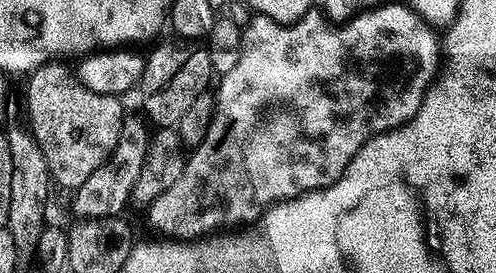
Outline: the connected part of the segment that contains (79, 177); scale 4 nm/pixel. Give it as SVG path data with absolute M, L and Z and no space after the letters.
M50 62L39 66L28 73L29 85L25 88L25 108L29 111L28 131L35 138L39 150L43 150L43 158L49 167L49 174L54 185L75 190L107 162L107 158L115 150L121 133L121 122L125 119L126 109L121 109L122 101L116 96L104 96L87 90L78 83L74 73L64 68L64 63Z

